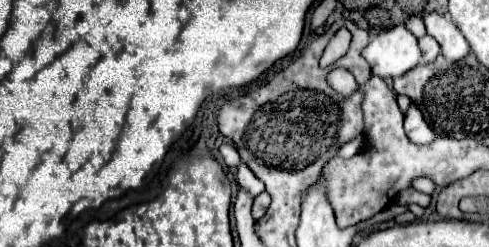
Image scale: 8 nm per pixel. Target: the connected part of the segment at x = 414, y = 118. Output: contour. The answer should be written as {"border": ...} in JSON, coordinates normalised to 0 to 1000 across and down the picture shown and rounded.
{"border":[[[843,417],[826,466],[826,522],[830,522],[830,547],[843,579],[879,579],[888,571],[888,530],[875,514],[875,498],[867,490],[863,457],[855,449],[855,433]]]}

